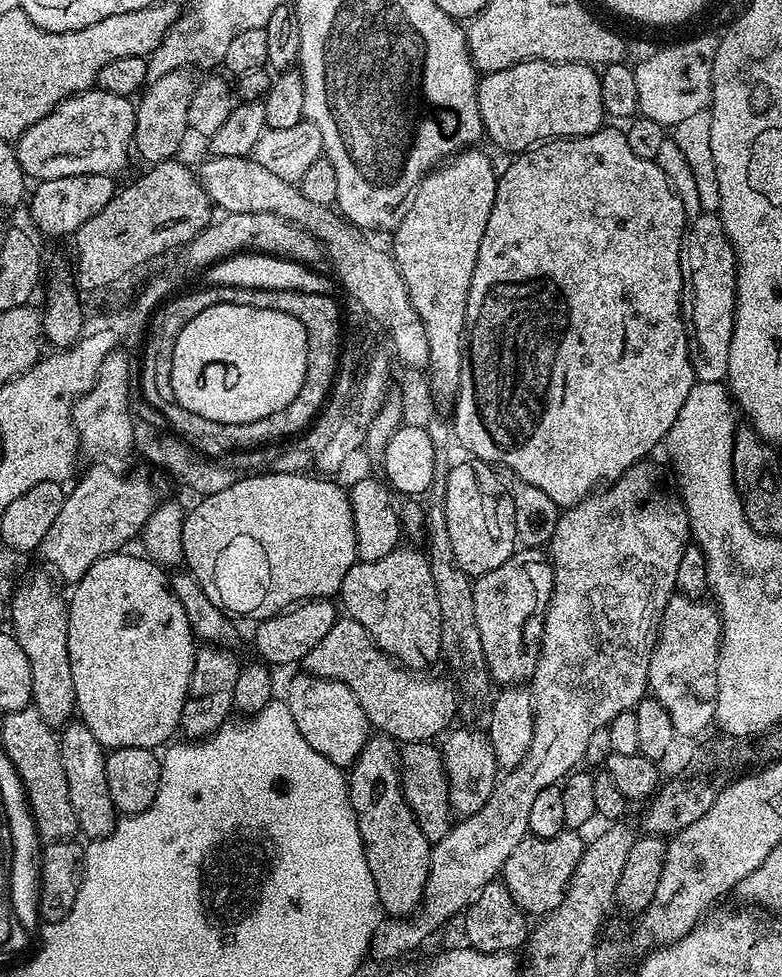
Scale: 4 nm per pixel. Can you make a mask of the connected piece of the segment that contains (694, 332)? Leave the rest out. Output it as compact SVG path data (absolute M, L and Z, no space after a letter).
M701 212L687 221L680 243L680 269L684 289L680 295L682 315L688 329L688 353L699 382L721 382L727 377L730 360L730 338L734 334L736 313L736 252L728 240L719 215Z

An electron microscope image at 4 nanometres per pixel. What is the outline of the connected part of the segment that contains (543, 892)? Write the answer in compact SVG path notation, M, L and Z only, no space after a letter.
M576 830L559 832L554 834L554 838L529 835L514 846L514 854L510 854L504 863L502 883L506 890L510 890L510 898L514 898L516 905L526 914L547 914L562 902L564 891L574 874L574 866L578 866L578 858L582 858L584 853L586 840L580 835Z

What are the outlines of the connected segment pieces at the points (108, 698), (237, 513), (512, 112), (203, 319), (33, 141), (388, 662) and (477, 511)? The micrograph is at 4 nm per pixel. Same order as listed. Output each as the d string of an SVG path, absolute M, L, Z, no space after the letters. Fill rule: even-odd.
M124 555L104 556L94 562L94 566L90 566L90 570L86 570L84 577L71 589L68 649L70 674L74 674L76 712L90 734L94 734L106 750L156 750L159 744L167 745L173 739L171 736L177 735L198 644L192 635L186 610L182 610L182 602L174 594L165 569L143 555Z
M271 472L265 476L245 478L242 482L237 482L234 486L229 486L226 490L221 490L218 494L210 494L203 498L197 499L196 505L193 506L192 512L190 511L185 515L184 526L183 526L183 550L184 550L184 564L186 565L187 571L191 572L192 576L198 582L198 586L202 586L202 590L206 590L206 598L210 598L210 602L214 602L214 606L218 606L222 611L228 613L233 618L239 618L239 616L245 616L246 619L252 620L251 622L259 622L261 620L269 620L272 616L277 616L279 612L285 611L297 602L307 602L310 600L326 600L335 597L339 593L340 587L342 586L342 578L346 578L346 570L350 570L352 564L357 563L358 557L356 555L356 531L354 530L354 514L352 513L352 507L350 506L350 498L348 492L345 489L340 489L335 484L335 479L332 478L321 478L319 475L316 476L304 476L308 474L301 474L300 472Z
M523 60L506 70L486 72L476 85L484 136L508 154L519 154L546 140L585 136L605 123L600 72L591 64Z
M212 304L210 310L202 310L202 314L190 318L186 326L182 326L182 334L178 334L178 342L174 342L174 370L170 373L172 380L171 399L181 404L190 414L202 414L202 418L210 418L210 422L226 422L227 424L249 424L258 422L258 418L266 418L270 414L278 414L282 406L290 406L302 390L304 375L308 369L308 343L306 342L306 326L298 322L285 312L279 312L273 308L259 308L258 306L238 306L237 304Z
M89 90L66 98L46 118L34 122L14 147L25 177L39 182L78 174L117 174L127 166L135 139L136 104L127 96Z
M347 614L337 618L326 638L306 654L302 668L309 676L342 682L358 698L369 725L397 742L435 741L458 716L458 689L451 679L401 668Z
M464 458L461 464L453 463L448 469L444 509L454 558L467 576L477 578L495 570L517 551L514 506L502 482L498 482L493 465L475 458Z

